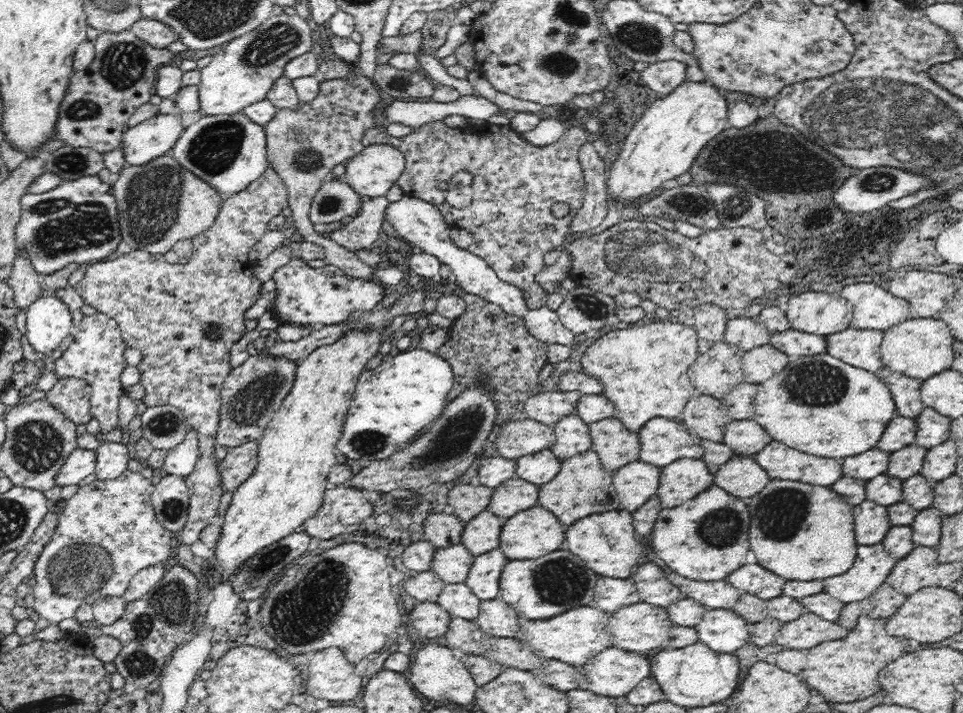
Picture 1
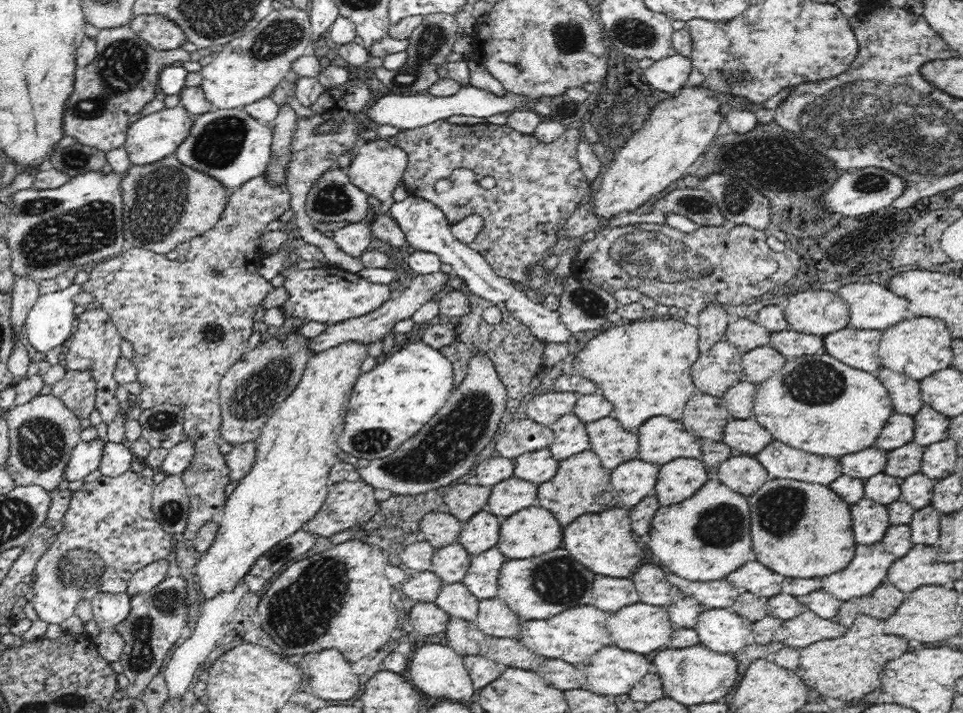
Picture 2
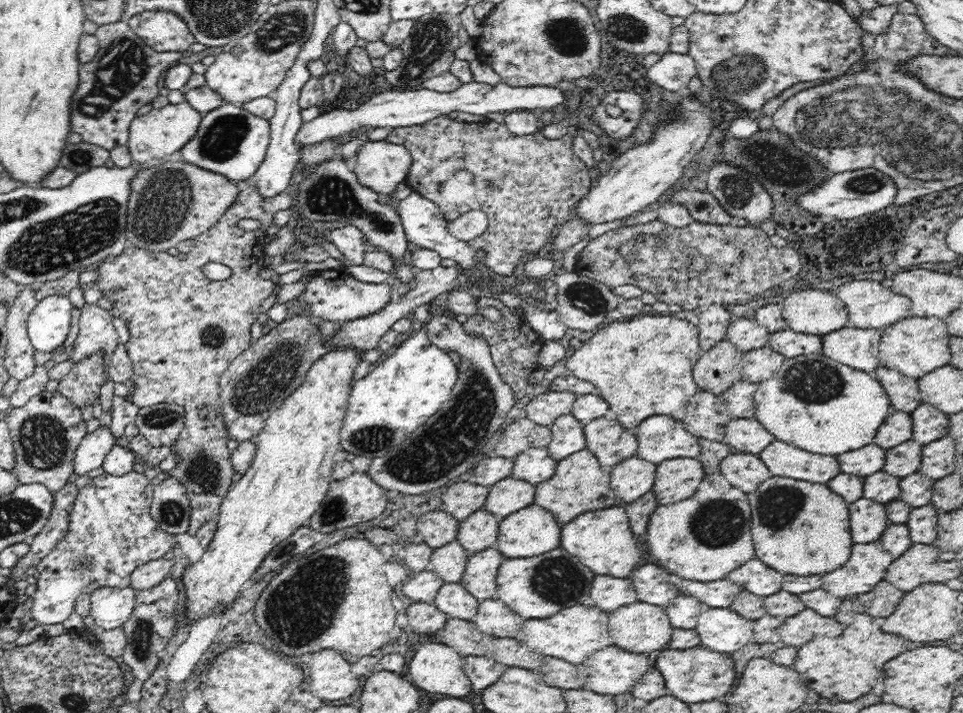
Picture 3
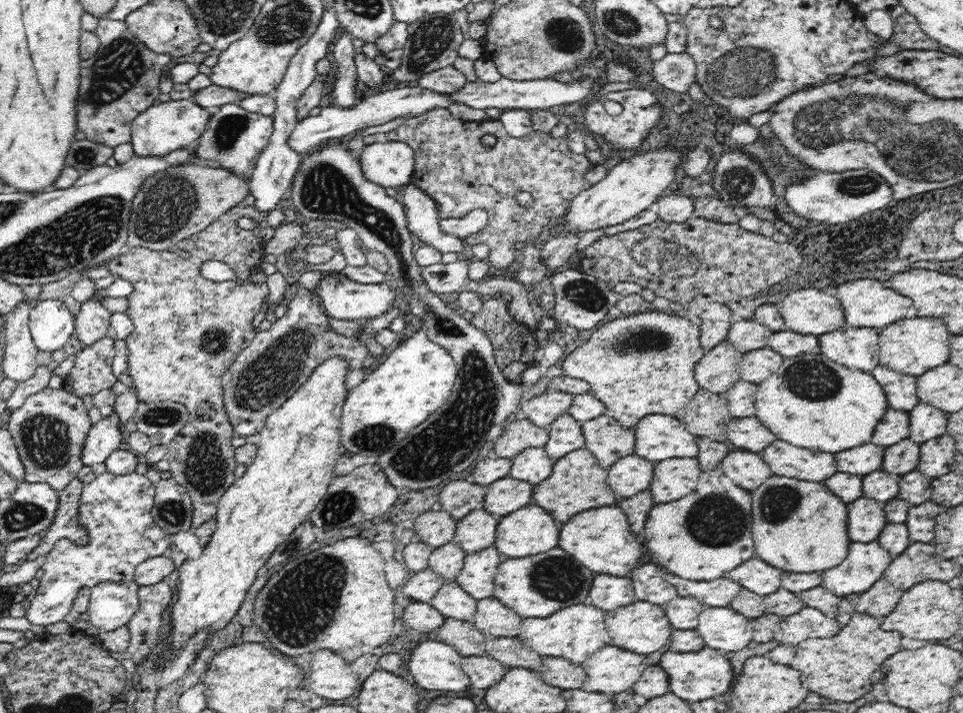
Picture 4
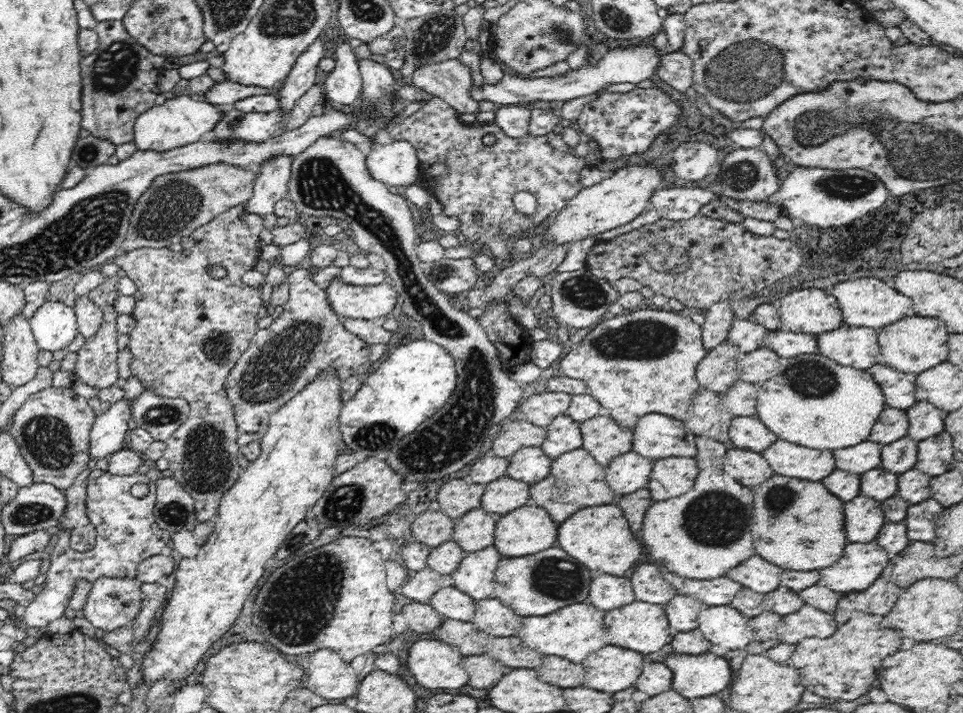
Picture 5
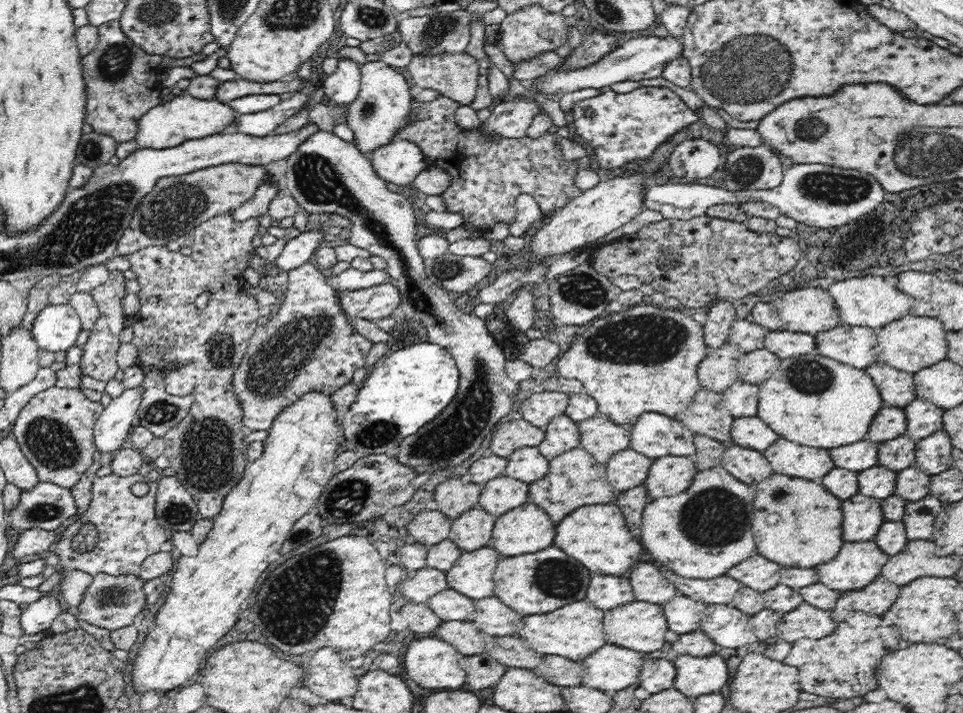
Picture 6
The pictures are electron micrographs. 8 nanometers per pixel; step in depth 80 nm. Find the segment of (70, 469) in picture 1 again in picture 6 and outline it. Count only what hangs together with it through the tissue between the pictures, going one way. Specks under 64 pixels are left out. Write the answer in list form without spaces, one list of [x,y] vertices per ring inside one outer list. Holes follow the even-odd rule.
[[[142,384],[134,389],[126,389],[111,400],[94,424],[94,447],[96,451],[116,452],[122,449],[132,429],[132,420],[142,402]]]

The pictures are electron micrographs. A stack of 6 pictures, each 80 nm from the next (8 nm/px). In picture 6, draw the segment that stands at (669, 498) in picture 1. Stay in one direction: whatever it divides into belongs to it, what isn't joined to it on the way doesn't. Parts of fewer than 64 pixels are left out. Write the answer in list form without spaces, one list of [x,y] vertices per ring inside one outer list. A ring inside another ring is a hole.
[[[663,456],[653,460],[644,481],[650,498],[674,496],[690,488],[698,468],[687,456]]]

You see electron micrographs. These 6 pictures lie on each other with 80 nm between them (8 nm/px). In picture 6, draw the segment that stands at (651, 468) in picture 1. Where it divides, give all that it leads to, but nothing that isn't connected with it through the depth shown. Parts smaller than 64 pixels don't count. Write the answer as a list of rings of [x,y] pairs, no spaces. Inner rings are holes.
[[[632,450],[617,452],[607,462],[608,481],[617,494],[644,485],[653,460]]]

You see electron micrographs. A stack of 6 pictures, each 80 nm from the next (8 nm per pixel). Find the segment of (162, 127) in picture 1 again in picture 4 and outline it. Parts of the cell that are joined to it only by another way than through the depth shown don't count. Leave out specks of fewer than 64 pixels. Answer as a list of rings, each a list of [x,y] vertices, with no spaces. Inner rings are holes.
[[[192,98],[158,102],[150,106],[132,121],[130,144],[134,154],[139,157],[163,157],[169,152],[193,146],[197,138],[202,136],[210,115],[211,111],[198,107]]]

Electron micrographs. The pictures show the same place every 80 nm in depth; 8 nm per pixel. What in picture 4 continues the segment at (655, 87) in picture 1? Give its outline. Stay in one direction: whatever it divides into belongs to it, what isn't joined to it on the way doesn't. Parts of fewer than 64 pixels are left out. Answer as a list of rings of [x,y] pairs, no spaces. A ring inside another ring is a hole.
[[[687,52],[666,53],[652,64],[652,76],[659,84],[674,92],[685,92],[696,80],[697,66]]]

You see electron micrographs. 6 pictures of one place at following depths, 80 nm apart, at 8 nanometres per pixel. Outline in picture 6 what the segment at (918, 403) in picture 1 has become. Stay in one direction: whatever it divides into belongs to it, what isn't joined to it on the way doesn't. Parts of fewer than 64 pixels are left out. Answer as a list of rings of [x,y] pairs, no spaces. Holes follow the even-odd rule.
[[[876,360],[865,371],[876,383],[884,406],[903,409],[917,398],[912,373],[897,370],[880,360]]]

